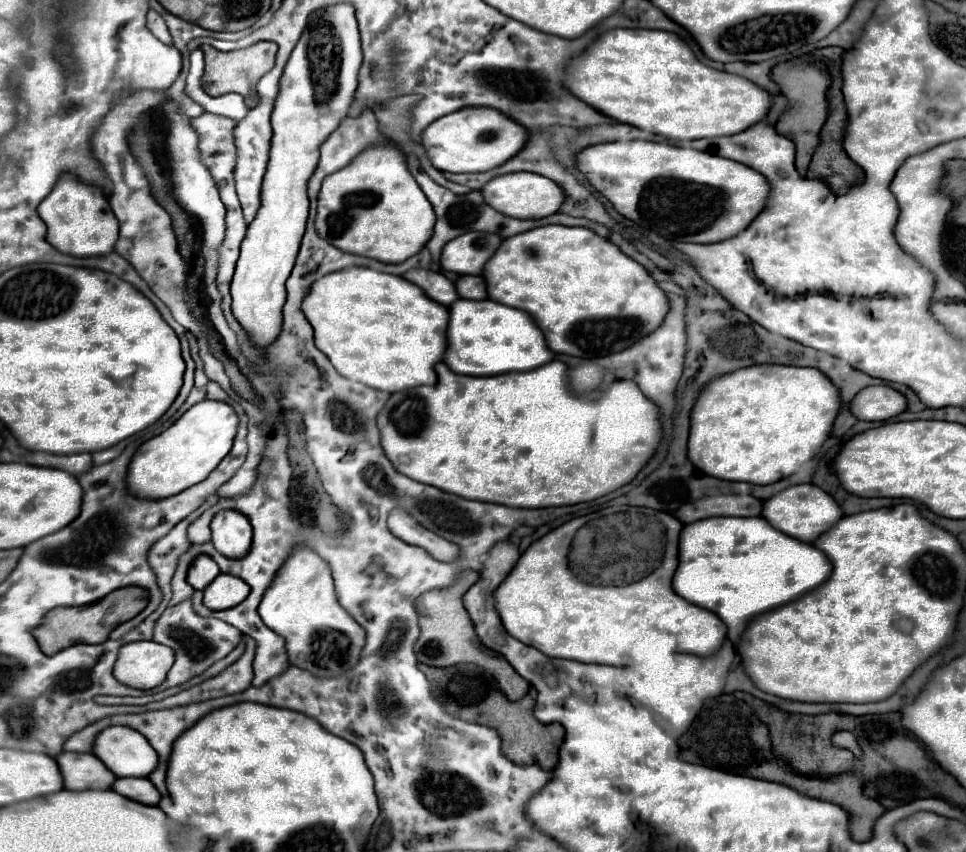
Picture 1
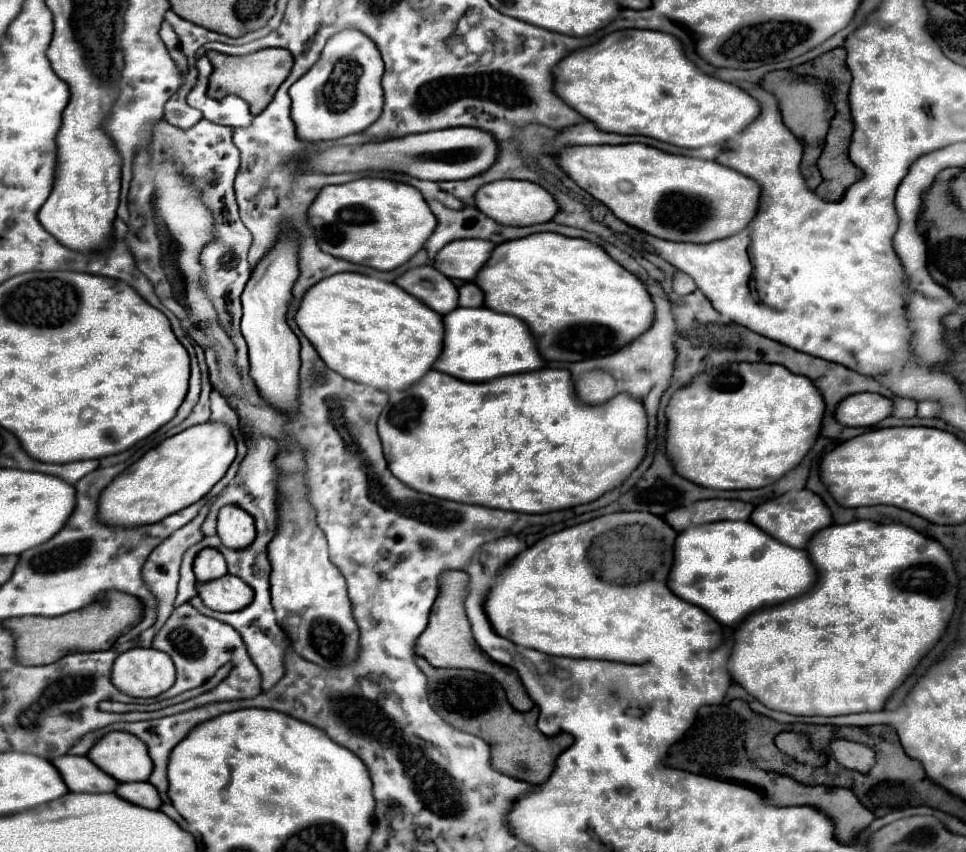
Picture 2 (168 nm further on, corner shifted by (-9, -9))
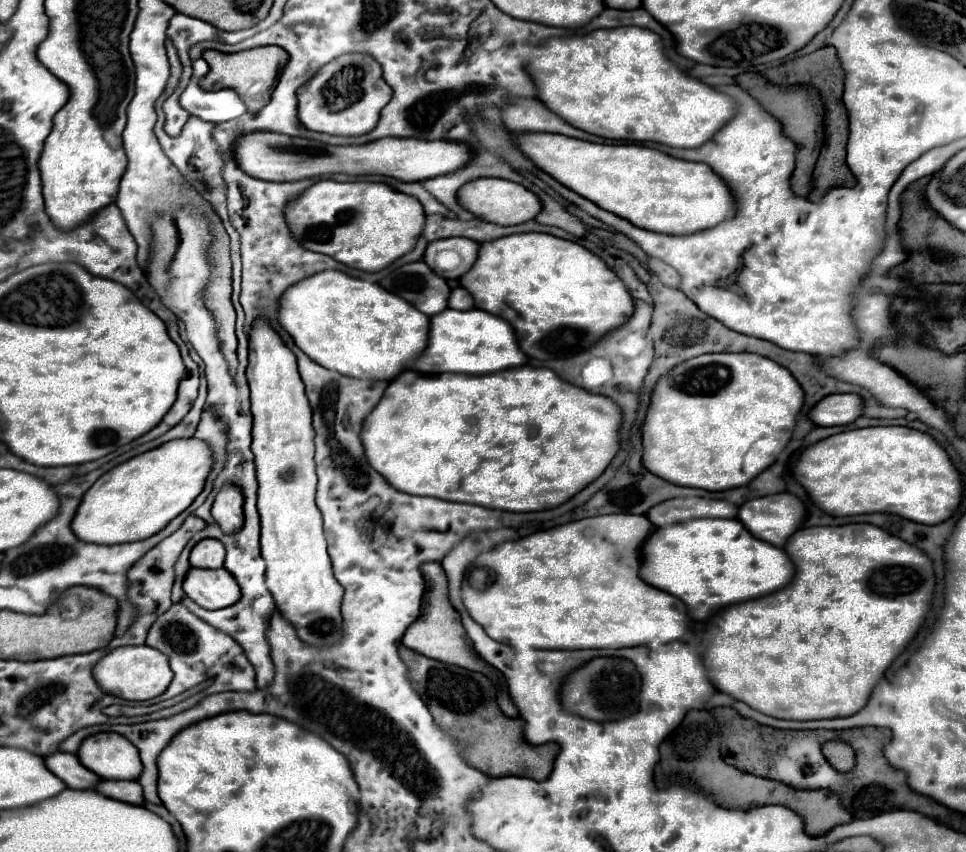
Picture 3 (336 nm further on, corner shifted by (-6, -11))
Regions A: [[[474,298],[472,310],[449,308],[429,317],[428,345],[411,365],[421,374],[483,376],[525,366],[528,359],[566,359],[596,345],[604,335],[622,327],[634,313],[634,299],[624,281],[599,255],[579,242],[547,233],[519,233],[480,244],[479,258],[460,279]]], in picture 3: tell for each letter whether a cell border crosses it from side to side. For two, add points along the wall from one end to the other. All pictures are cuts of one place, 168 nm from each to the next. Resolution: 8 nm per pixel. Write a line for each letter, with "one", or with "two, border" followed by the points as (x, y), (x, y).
A: two, border (475, 308), (477, 307), (503, 318), (512, 327), (519, 348), (528, 358)

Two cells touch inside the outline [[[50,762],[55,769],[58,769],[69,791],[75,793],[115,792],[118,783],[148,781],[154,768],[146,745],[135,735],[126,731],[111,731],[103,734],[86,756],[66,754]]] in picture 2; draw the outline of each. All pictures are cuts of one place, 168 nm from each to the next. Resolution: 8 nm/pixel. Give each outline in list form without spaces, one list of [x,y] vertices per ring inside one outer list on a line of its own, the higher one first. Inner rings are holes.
[[[126,731],[103,734],[86,757],[118,783],[148,781],[154,768],[146,745]]]
[[[66,754],[50,761],[59,773],[70,792],[111,793],[118,788],[118,782],[104,773],[86,756]]]

